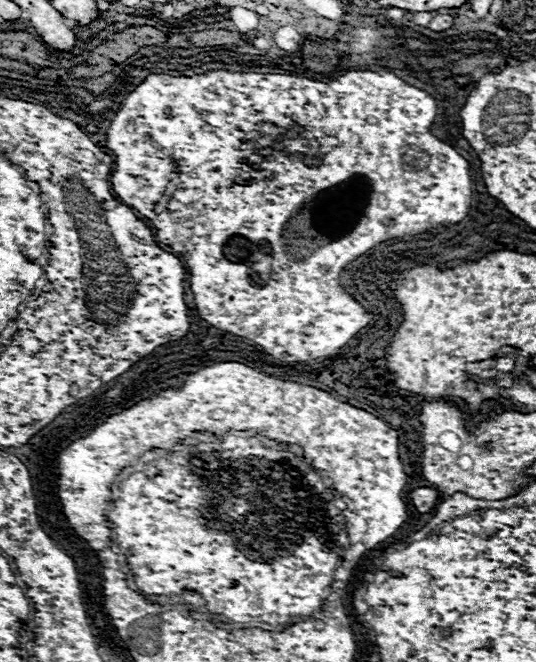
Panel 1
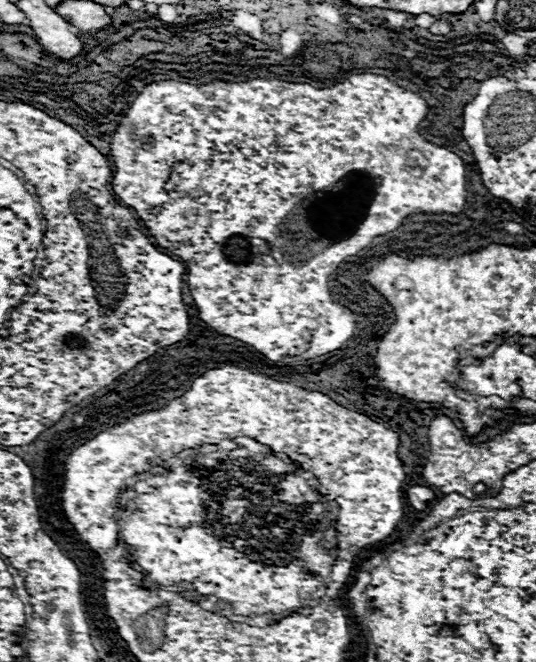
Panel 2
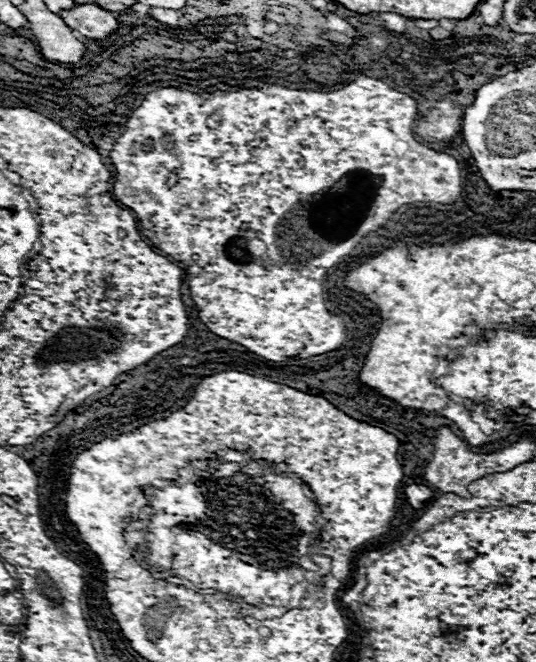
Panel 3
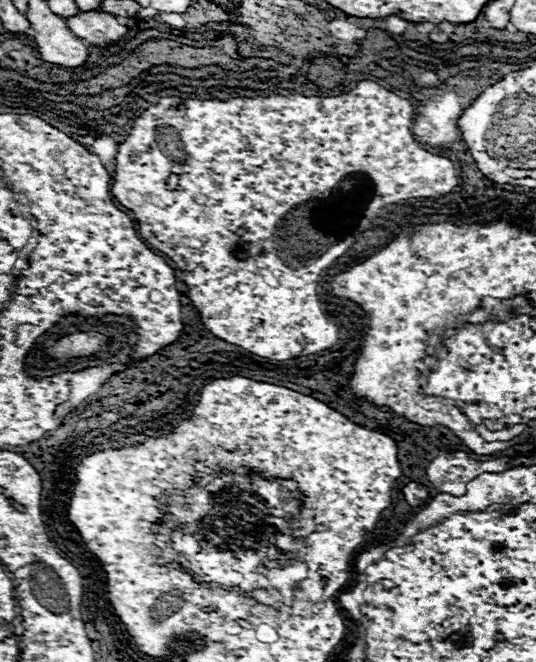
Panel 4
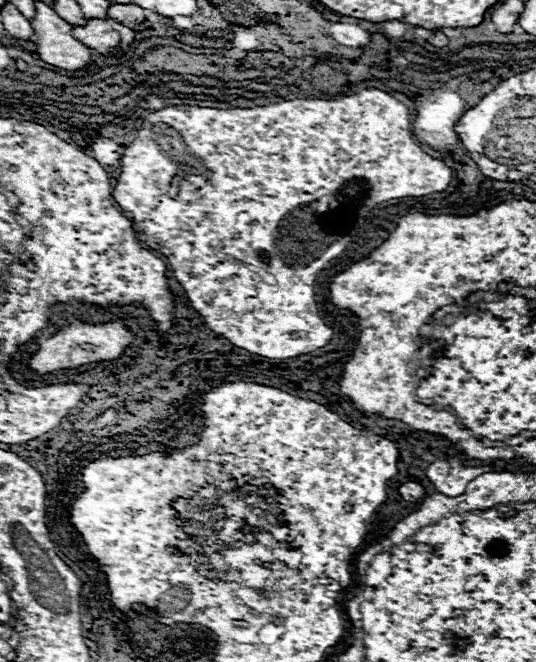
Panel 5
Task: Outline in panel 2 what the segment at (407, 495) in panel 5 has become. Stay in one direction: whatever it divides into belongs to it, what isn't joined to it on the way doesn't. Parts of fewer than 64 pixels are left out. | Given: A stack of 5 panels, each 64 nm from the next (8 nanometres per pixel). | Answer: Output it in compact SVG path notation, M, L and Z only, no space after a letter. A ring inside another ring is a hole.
M412 486L406 490L408 494L408 500L410 504L416 508L416 510L424 510L428 506L428 500L432 502L434 500L434 490L426 488L426 486Z

